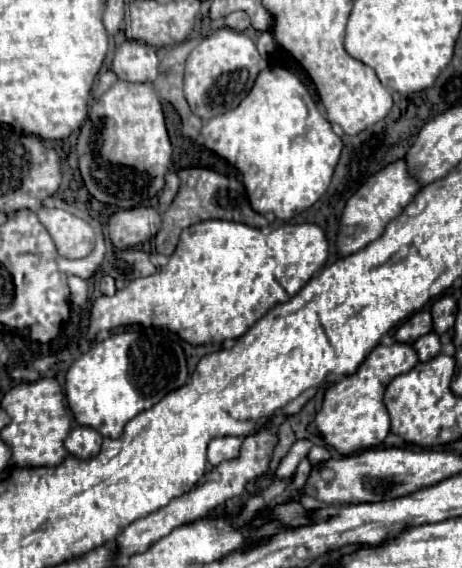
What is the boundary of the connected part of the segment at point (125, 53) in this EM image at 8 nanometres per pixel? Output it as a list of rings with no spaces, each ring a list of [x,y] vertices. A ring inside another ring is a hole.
[[[123,41],[115,51],[113,71],[121,81],[153,83],[159,75],[155,47],[139,41]]]

